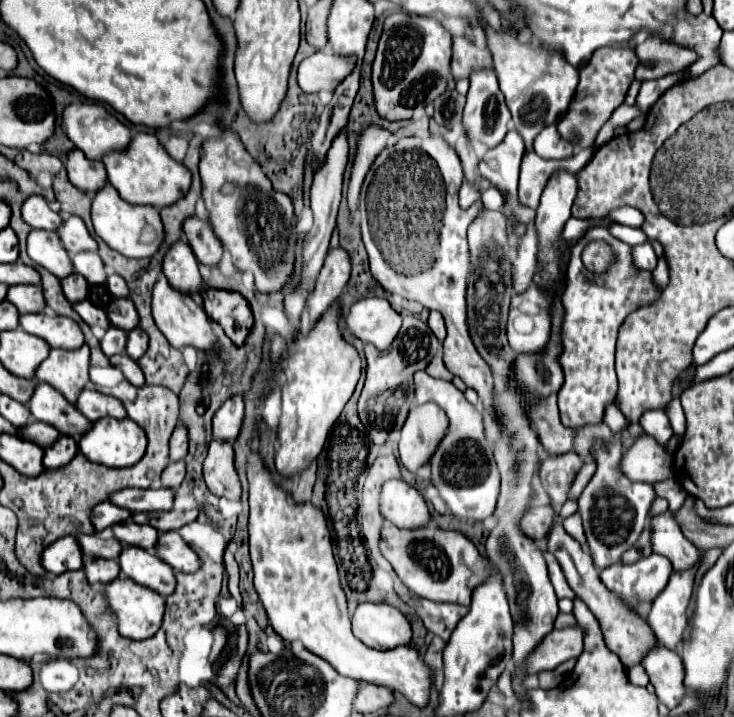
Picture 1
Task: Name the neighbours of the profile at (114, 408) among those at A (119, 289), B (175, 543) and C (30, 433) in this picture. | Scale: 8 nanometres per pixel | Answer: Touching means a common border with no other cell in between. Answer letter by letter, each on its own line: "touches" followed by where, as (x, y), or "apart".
A: apart
B: apart
C: apart

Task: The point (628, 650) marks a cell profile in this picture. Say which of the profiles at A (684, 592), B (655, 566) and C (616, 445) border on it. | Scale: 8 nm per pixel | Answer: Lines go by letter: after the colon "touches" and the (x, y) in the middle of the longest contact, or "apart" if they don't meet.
A: touches (651, 630)
B: touches (615, 594)
C: touches (593, 561)

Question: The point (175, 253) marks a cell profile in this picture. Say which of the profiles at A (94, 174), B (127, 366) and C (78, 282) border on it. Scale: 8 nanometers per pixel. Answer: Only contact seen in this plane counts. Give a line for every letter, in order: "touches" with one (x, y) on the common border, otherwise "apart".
A: apart
B: apart
C: apart

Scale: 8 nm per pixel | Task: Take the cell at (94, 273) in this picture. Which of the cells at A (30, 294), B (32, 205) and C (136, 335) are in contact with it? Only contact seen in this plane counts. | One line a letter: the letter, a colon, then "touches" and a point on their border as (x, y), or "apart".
A: apart
B: apart
C: apart

